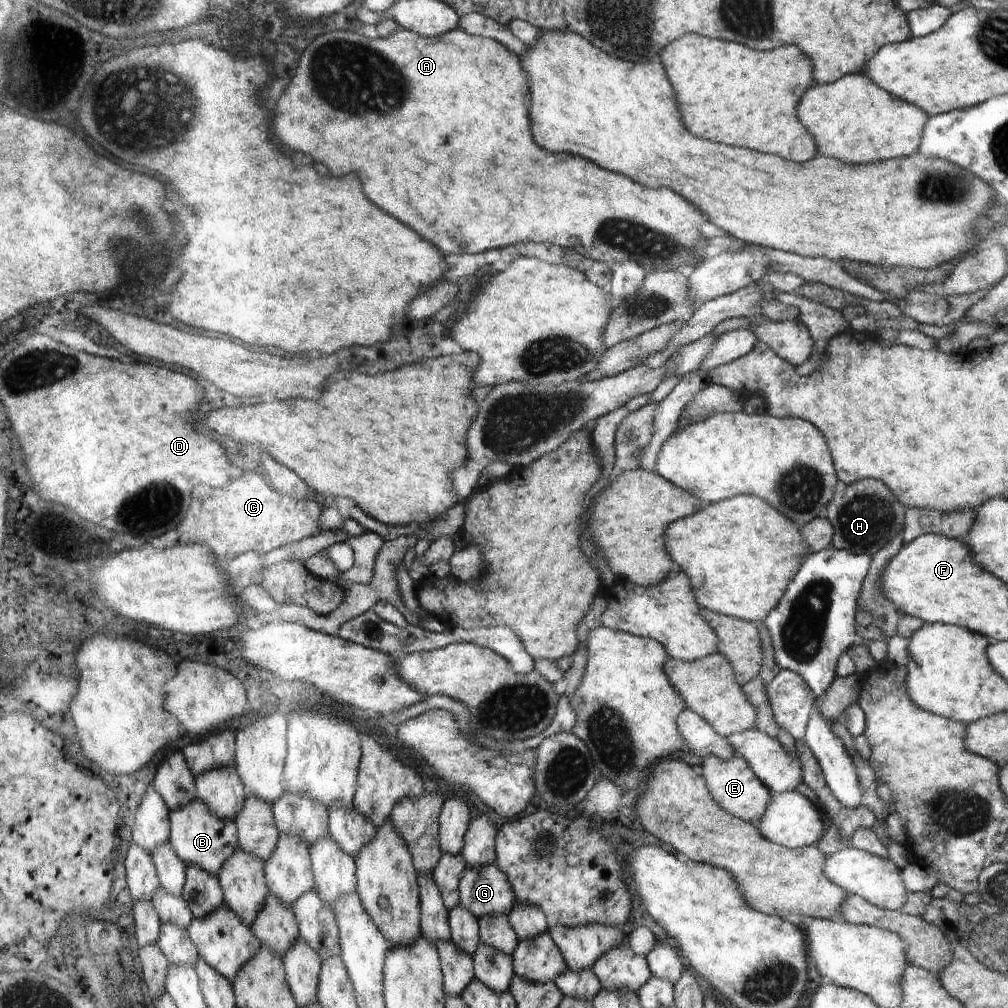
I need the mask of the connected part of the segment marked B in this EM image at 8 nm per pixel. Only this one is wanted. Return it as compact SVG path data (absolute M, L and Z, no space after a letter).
M198 797L187 805L171 809L170 818L170 839L187 863L200 863L206 870L218 875L241 848L237 821L219 817L209 804Z

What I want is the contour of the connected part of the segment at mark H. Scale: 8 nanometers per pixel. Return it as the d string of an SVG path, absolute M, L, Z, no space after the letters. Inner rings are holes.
M858 480L840 488L828 506L826 518L834 529L832 546L854 554L874 555L905 528L907 507L880 480Z

